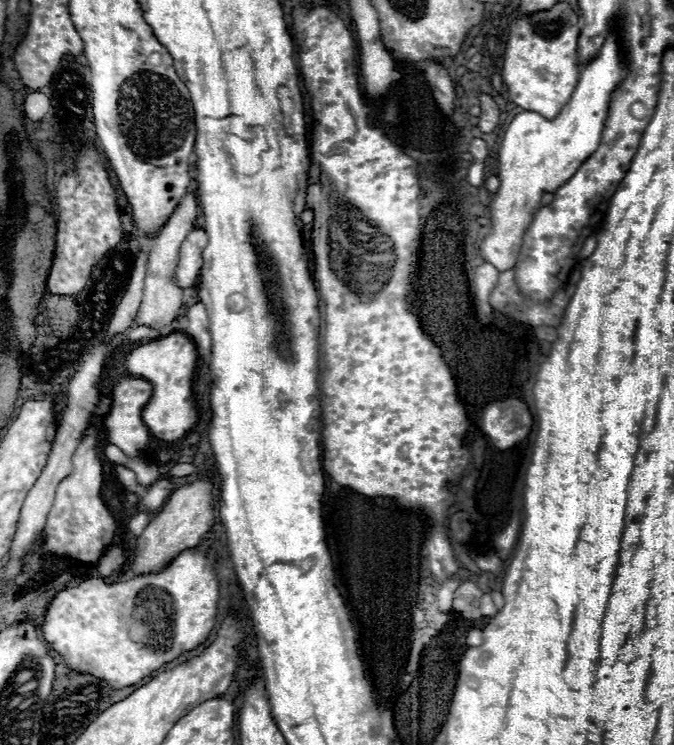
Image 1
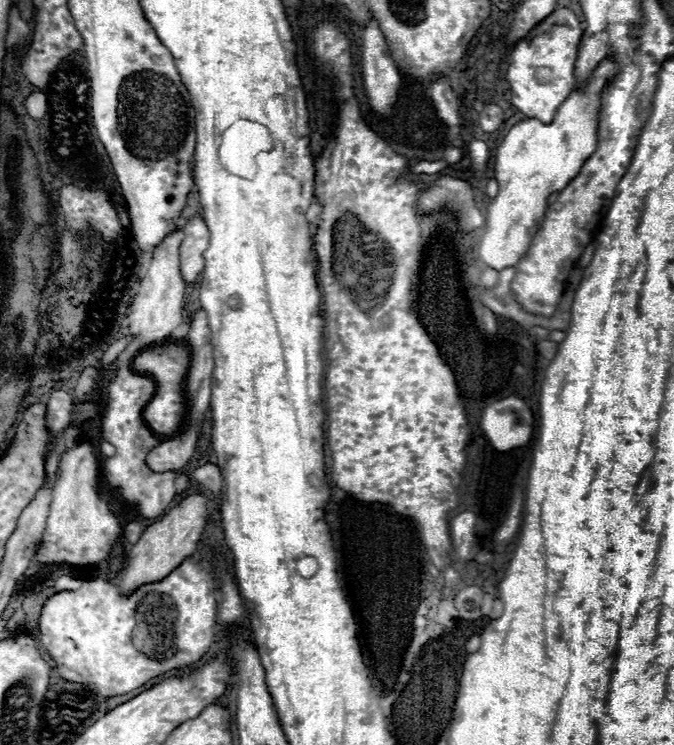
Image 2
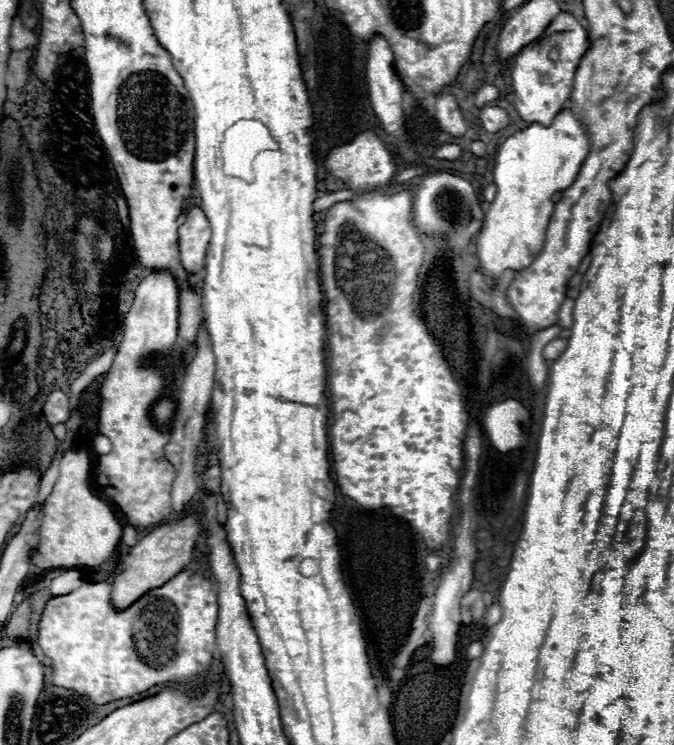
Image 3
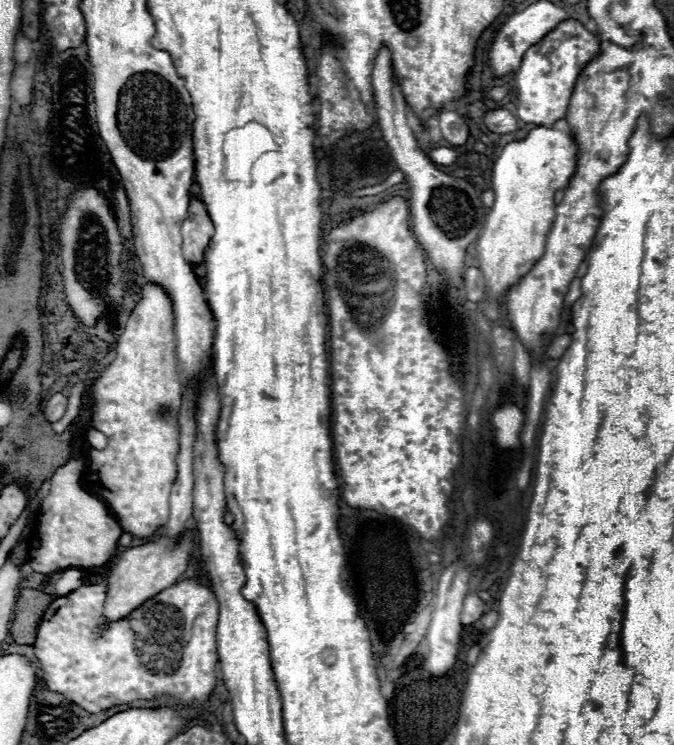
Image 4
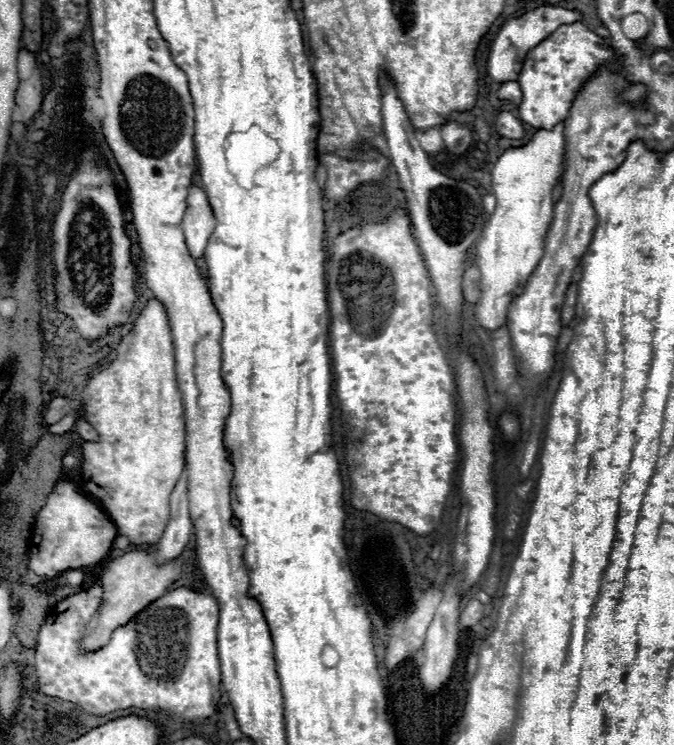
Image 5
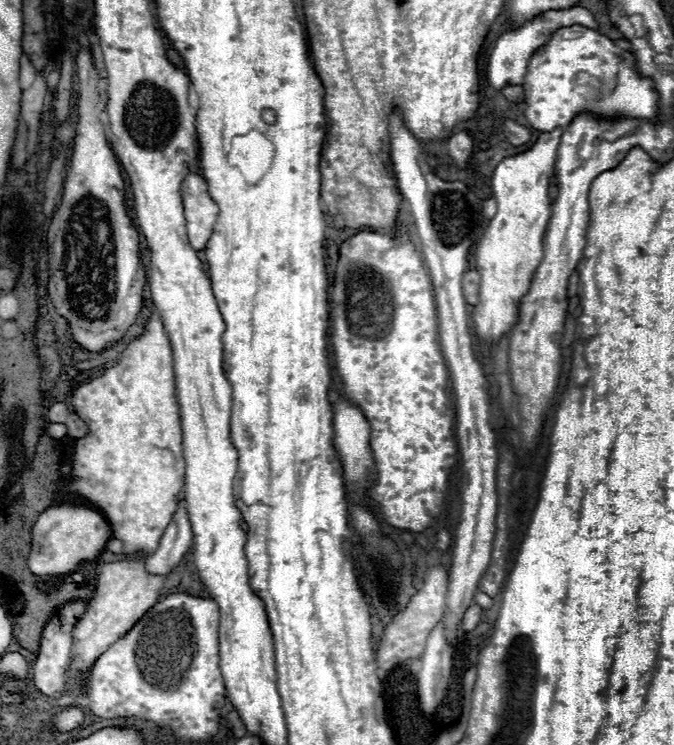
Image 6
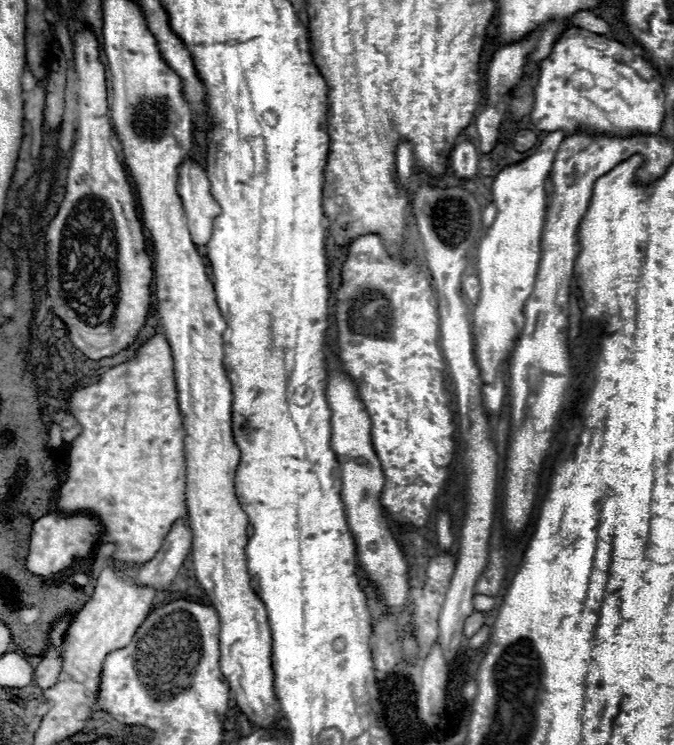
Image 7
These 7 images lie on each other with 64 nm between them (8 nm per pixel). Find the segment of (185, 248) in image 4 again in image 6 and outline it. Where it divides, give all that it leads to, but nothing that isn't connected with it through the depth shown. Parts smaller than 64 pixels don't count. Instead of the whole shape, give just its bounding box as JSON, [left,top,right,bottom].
[182,172,218,250]

